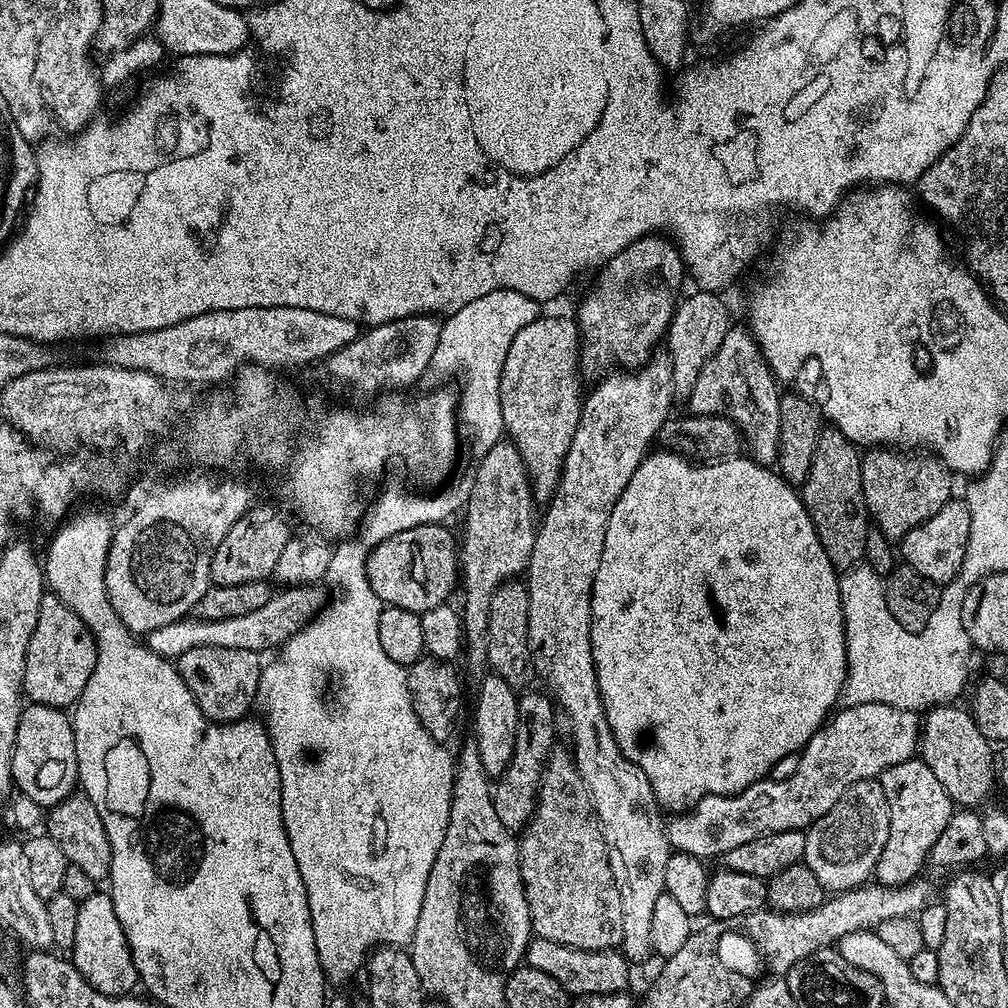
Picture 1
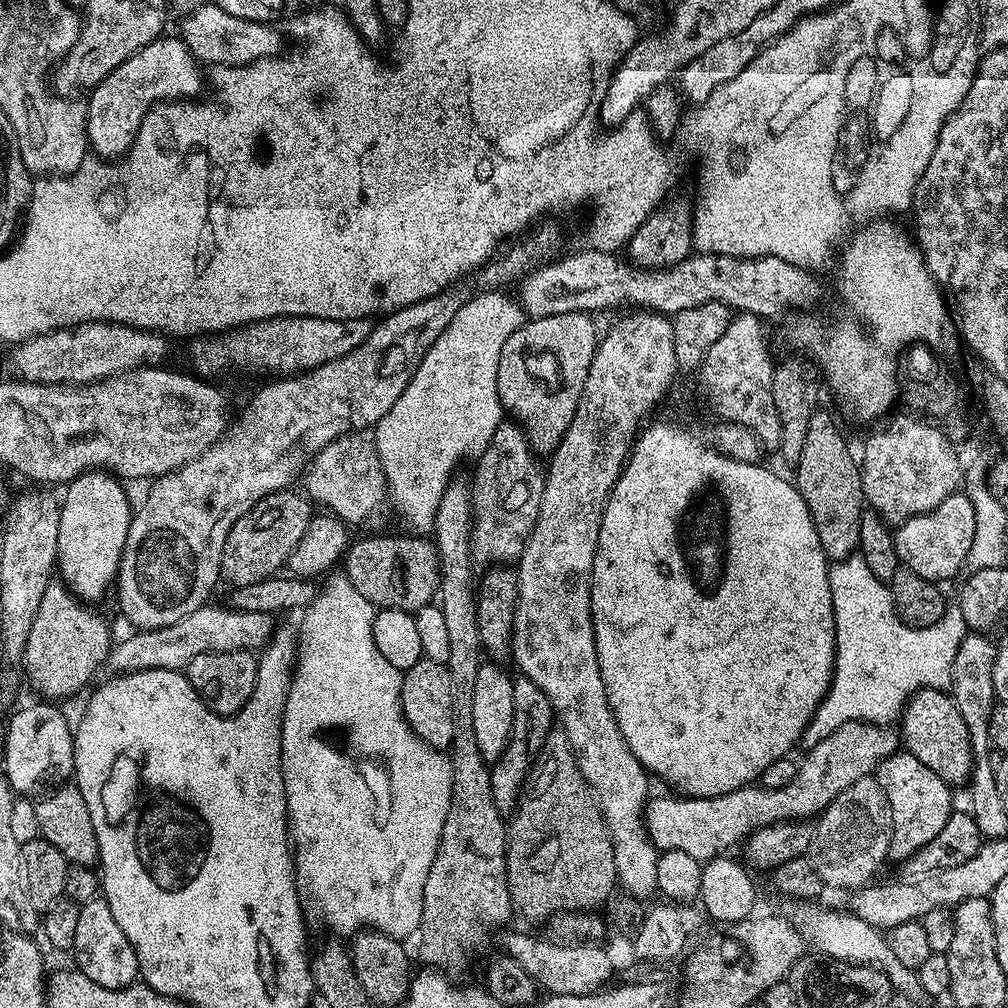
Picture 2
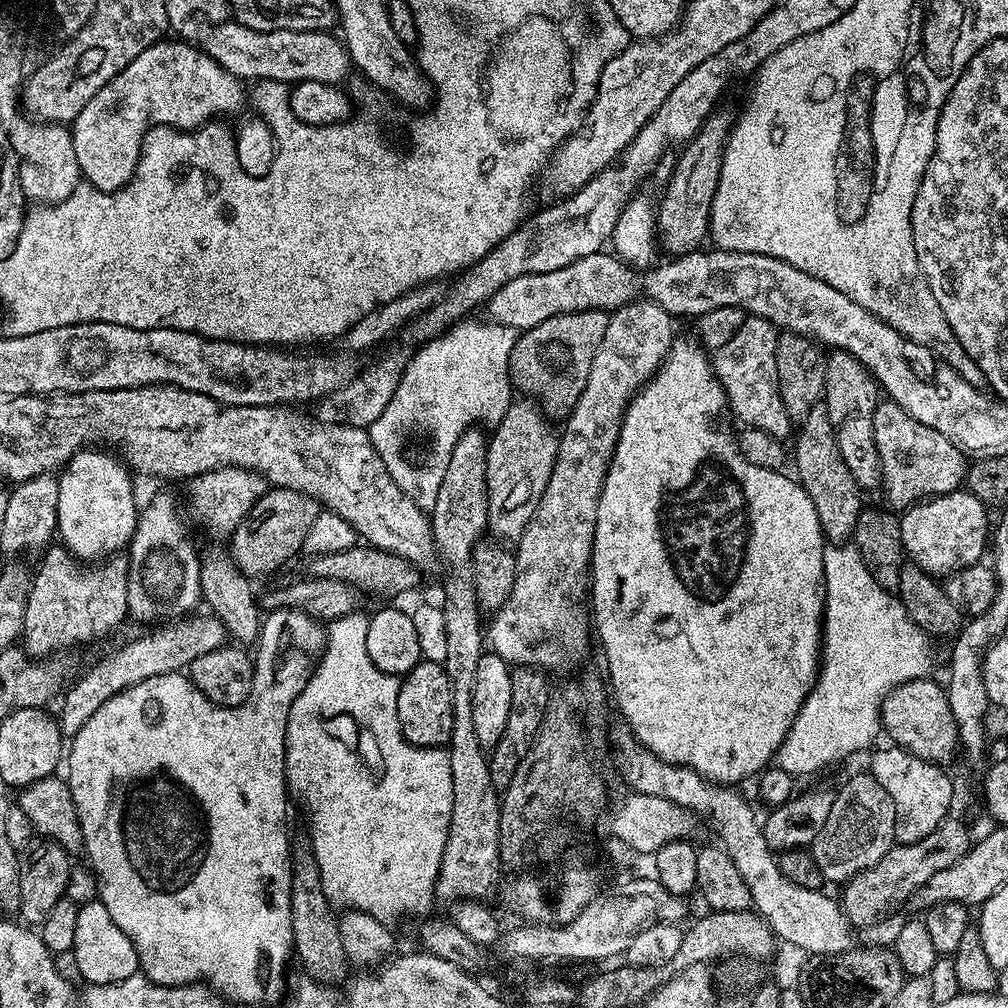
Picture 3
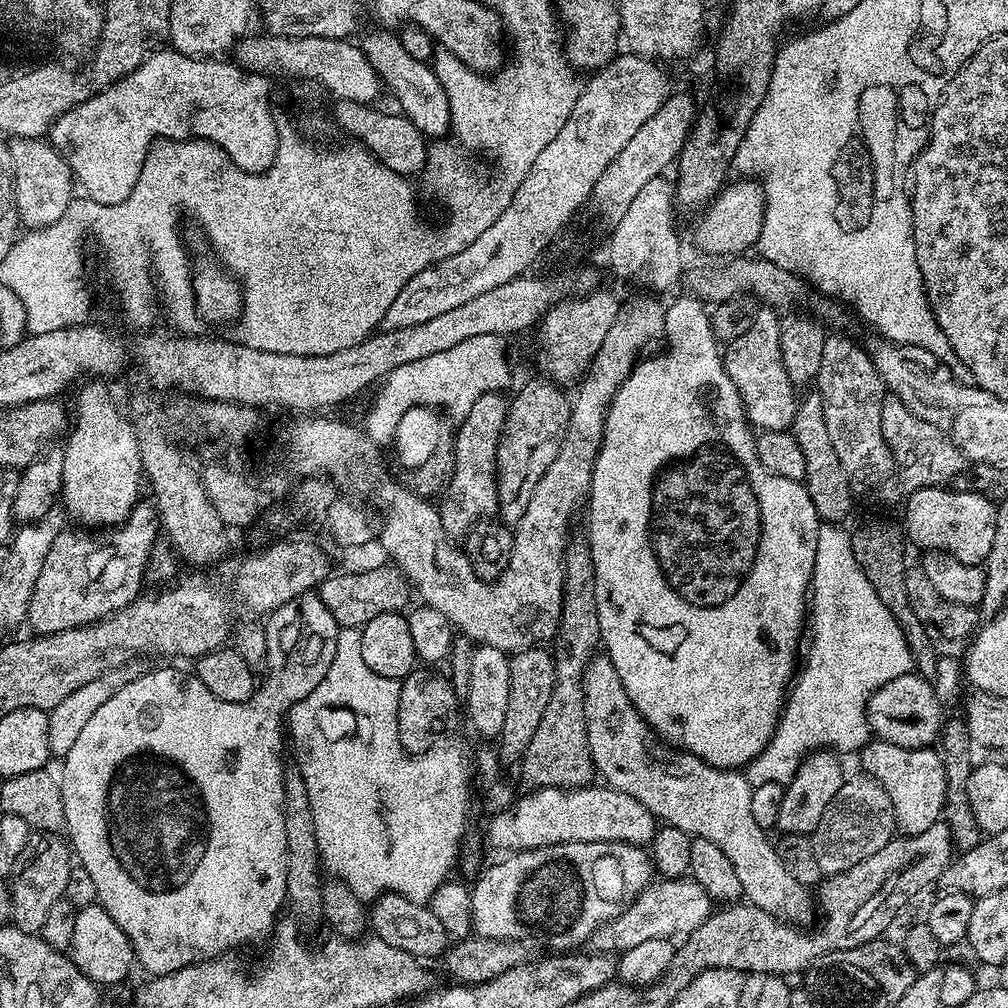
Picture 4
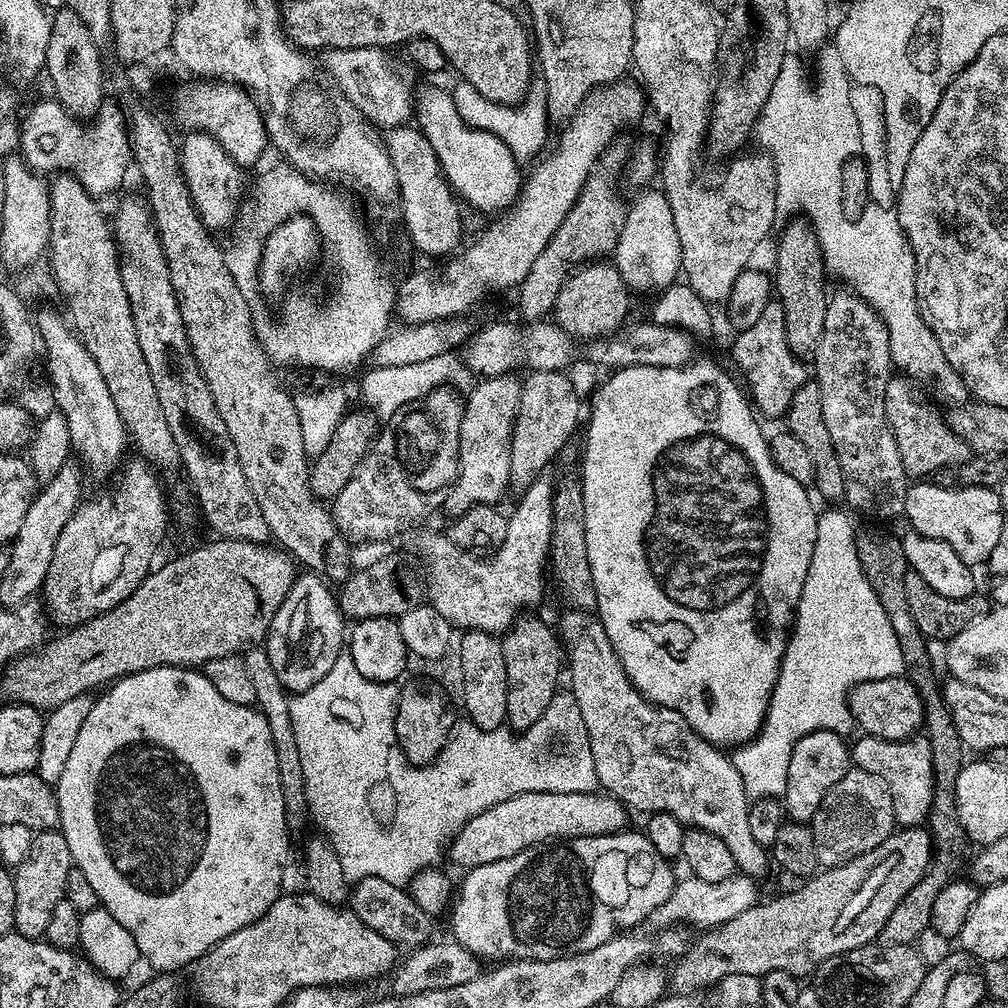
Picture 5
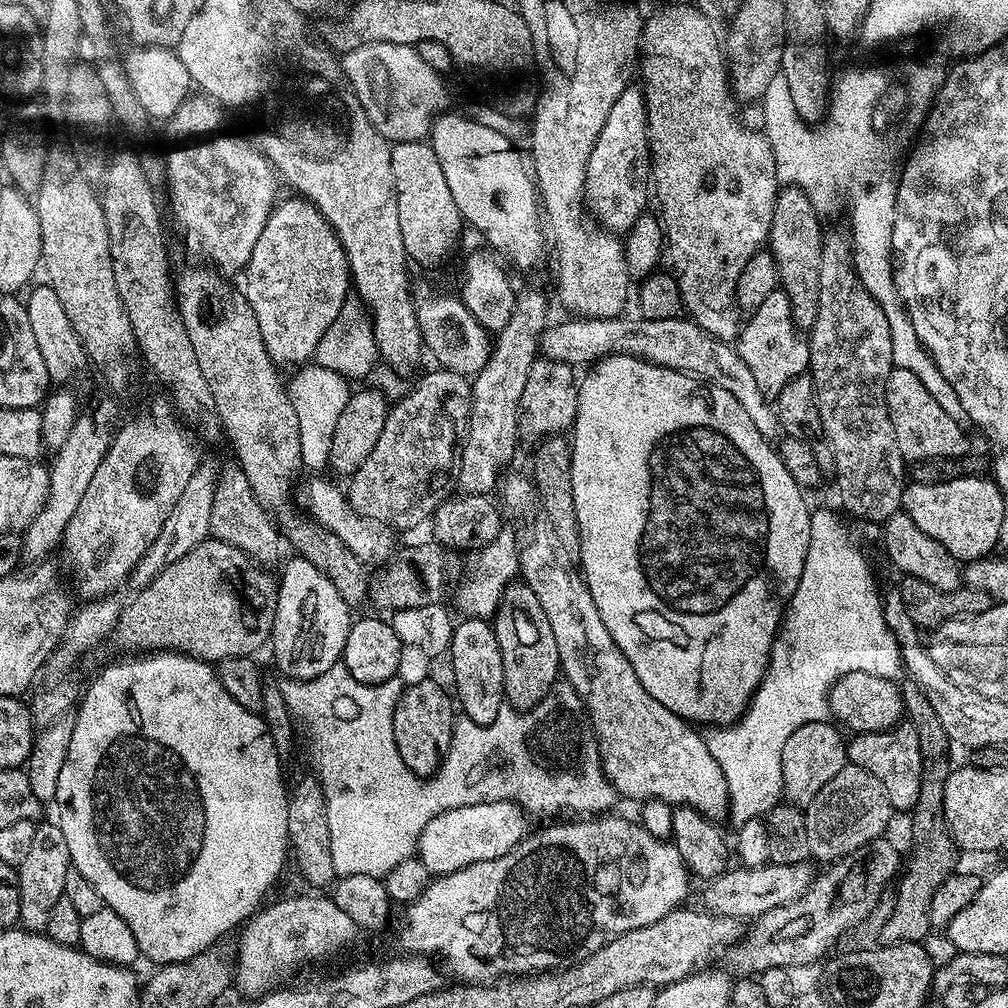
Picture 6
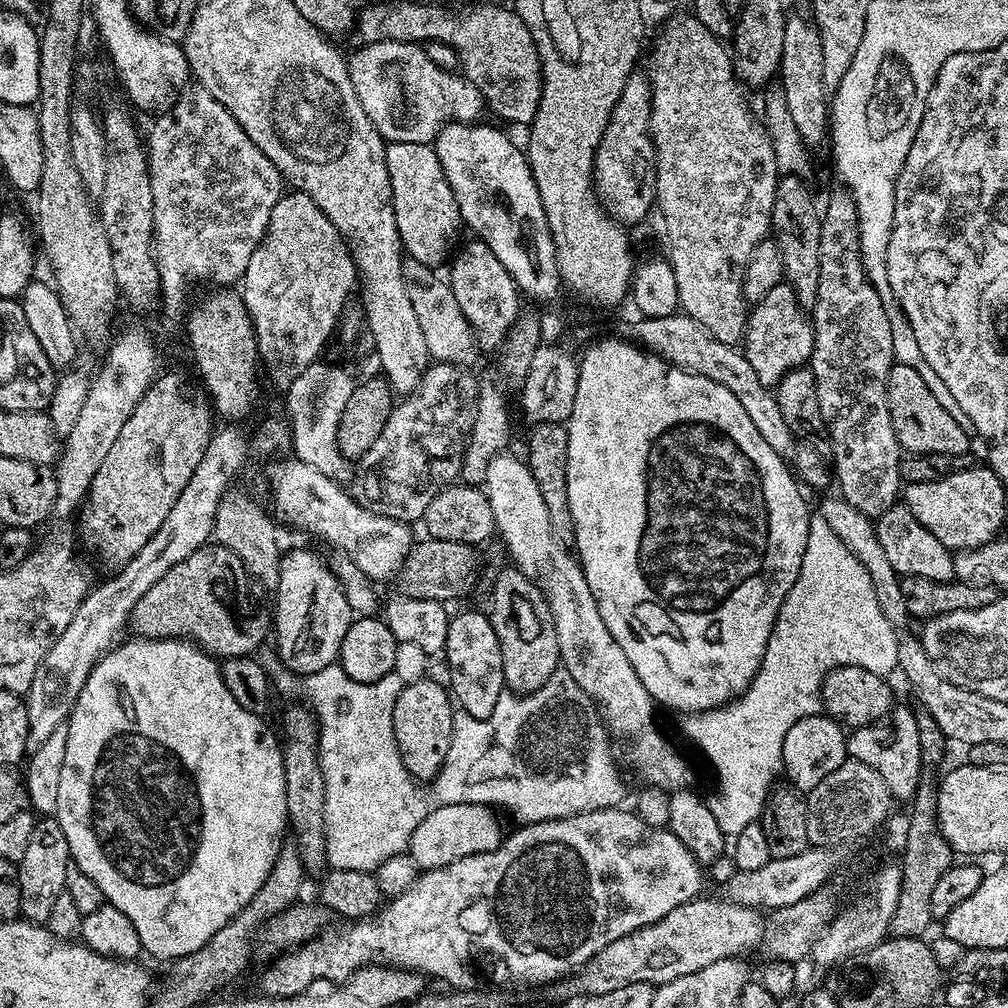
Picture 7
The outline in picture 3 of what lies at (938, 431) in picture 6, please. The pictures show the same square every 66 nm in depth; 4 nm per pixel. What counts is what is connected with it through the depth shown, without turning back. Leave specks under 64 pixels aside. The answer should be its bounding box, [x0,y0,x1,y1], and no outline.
[873,398,969,510]

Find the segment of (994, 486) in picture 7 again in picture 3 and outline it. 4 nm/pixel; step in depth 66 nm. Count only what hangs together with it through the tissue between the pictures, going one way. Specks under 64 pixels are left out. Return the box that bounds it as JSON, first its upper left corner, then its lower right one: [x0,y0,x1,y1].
[899,490,990,578]

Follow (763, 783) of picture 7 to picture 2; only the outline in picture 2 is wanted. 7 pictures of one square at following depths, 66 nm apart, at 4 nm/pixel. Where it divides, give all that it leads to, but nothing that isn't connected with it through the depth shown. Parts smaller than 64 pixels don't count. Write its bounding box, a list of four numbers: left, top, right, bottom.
[802,554,970,746]

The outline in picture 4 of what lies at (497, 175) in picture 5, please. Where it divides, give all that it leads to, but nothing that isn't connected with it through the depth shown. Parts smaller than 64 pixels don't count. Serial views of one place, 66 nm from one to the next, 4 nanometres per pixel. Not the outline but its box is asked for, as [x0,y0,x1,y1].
[359,26,452,138]

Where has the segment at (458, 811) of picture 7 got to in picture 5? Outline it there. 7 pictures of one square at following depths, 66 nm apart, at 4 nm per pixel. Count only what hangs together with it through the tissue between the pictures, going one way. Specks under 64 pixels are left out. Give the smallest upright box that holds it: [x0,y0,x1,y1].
[446,791,630,870]

